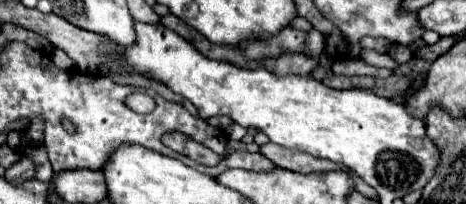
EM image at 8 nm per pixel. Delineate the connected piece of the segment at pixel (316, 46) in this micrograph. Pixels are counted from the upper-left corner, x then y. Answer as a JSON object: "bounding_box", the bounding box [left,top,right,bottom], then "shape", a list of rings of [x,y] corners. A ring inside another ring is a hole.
{"bounding_box":[308,30,326,60],"shape":[[[310,30],[310,32],[308,32],[308,48],[310,48],[310,52],[312,52],[312,58],[314,58],[314,60],[318,60],[318,58],[320,58],[320,54],[322,54],[324,46],[326,46],[326,42],[324,42],[322,32],[318,32],[318,30]]]}

